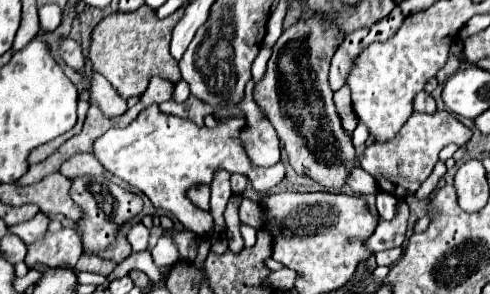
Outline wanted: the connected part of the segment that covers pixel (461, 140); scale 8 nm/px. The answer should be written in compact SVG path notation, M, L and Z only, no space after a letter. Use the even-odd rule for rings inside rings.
M414 112L390 142L384 144L378 142L368 146L358 156L358 164L376 180L382 192L402 200L406 196L412 196L420 188L420 184L432 174L434 164L438 162L438 154L444 146L448 144L464 146L470 140L470 136L472 130L468 130L462 122L458 122L450 112L436 112L436 114Z

